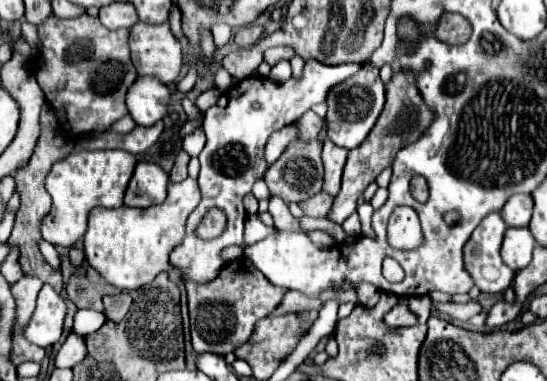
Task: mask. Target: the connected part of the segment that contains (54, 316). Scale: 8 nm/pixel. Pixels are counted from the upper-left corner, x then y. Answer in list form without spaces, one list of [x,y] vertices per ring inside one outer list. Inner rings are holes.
[[[44,284],[38,296],[36,310],[30,318],[30,322],[22,328],[22,334],[28,342],[48,348],[58,342],[64,330],[64,318],[66,318],[66,302],[62,296],[50,286]]]

